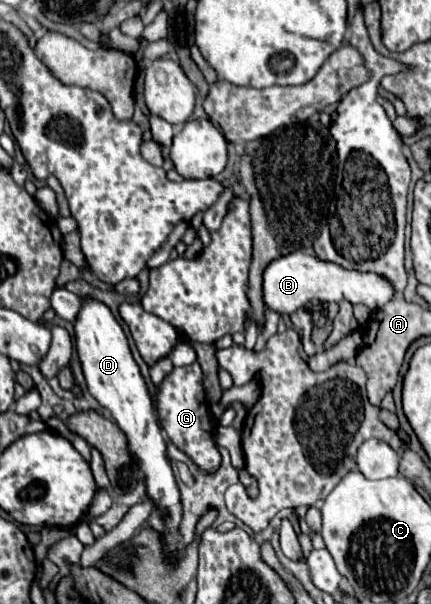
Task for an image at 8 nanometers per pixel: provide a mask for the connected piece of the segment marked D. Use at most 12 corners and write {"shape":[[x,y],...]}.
{"shape":[[82,298],[76,352],[90,394],[128,436],[176,554],[180,492],[122,326]]}

